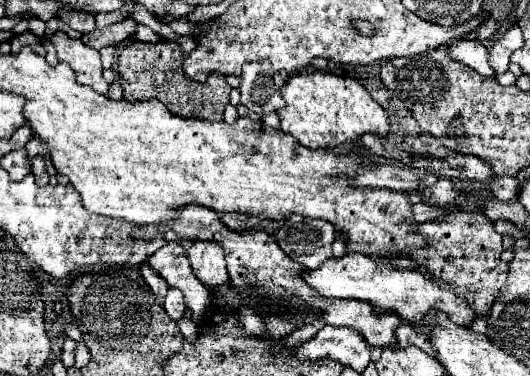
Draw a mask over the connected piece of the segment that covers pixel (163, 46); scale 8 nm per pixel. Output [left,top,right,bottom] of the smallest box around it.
[118,41,232,121]

